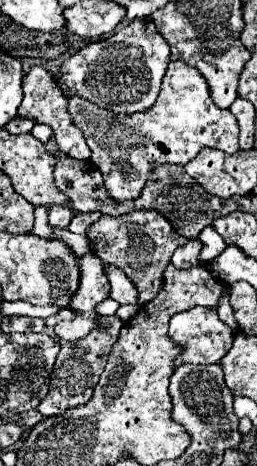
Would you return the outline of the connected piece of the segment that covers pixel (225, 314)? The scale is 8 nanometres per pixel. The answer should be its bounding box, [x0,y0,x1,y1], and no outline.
[217,296,237,332]

